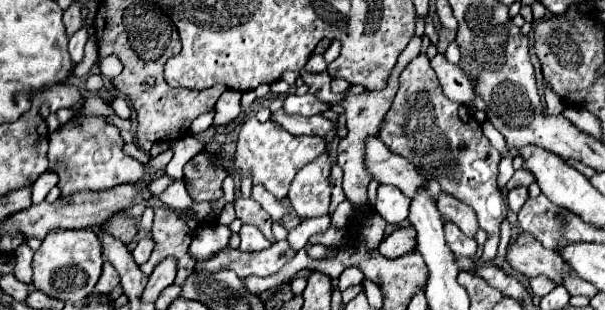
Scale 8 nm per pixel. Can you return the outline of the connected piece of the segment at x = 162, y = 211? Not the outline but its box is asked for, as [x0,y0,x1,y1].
[141,207,195,285]

